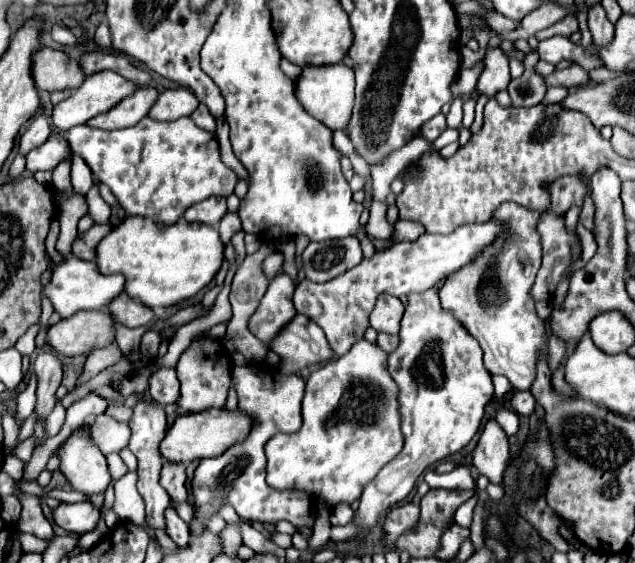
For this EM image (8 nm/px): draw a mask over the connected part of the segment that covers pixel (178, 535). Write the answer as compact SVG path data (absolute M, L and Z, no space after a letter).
M169 506L165 510L165 530L167 534L171 536L171 540L177 544L177 546L187 546L191 534L189 534L189 526L179 518L179 514L175 512L173 506Z

